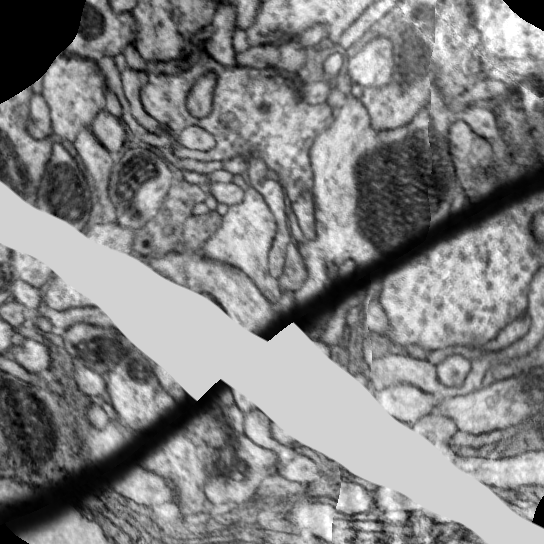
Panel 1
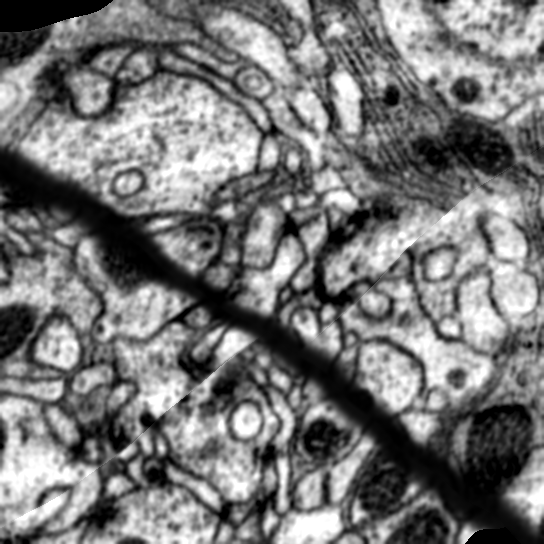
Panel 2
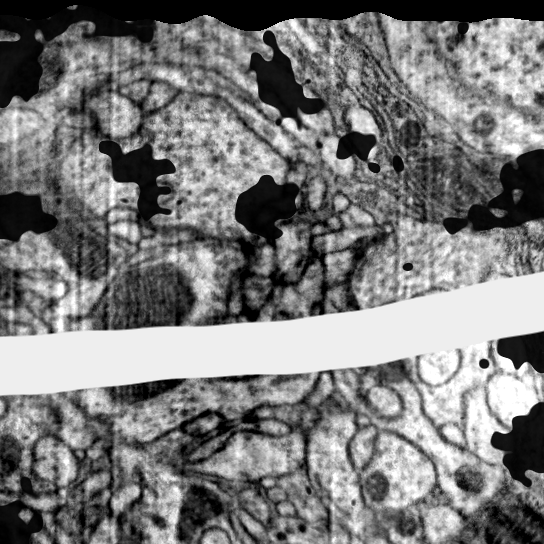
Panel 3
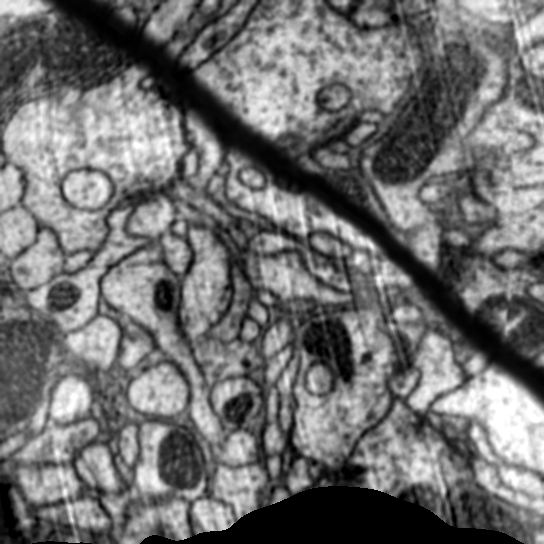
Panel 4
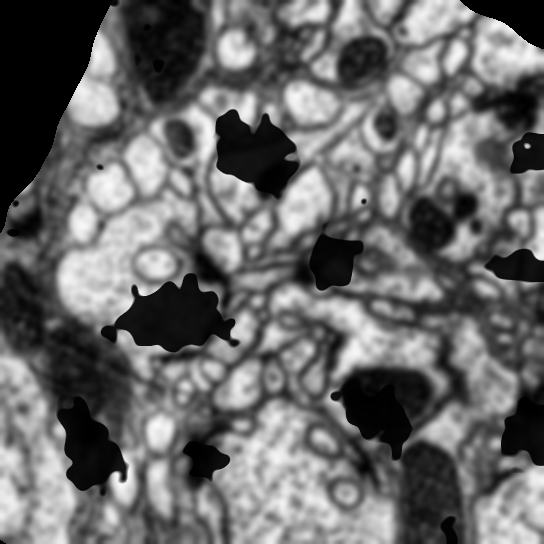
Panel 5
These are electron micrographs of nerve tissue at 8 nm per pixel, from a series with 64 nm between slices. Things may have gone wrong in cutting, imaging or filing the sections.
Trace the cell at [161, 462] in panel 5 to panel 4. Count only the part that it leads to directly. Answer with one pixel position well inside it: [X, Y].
[162, 24]

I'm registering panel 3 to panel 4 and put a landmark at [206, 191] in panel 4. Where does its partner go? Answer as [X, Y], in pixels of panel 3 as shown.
[337, 388]

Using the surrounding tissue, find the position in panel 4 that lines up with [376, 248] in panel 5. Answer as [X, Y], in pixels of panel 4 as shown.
[285, 293]

